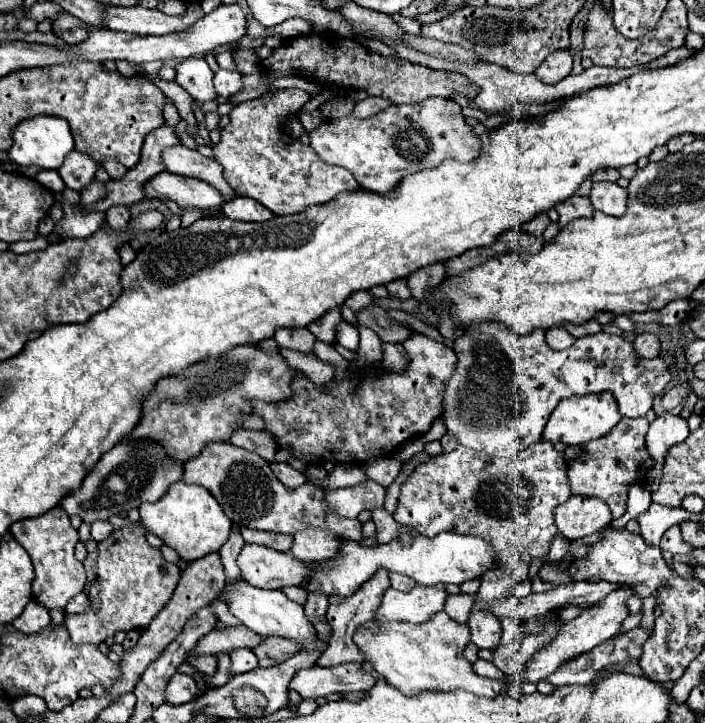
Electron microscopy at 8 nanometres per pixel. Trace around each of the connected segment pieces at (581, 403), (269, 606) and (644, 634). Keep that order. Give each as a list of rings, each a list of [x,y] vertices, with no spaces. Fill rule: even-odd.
[[[611,392],[587,394],[581,398],[565,398],[551,412],[543,438],[551,442],[563,442],[563,444],[585,444],[589,440],[605,436],[619,420],[621,420],[621,414],[617,412],[617,402],[613,400]]]
[[[247,582],[227,584],[221,598],[229,604],[229,610],[233,616],[237,616],[249,630],[261,634],[261,636],[281,636],[295,640],[301,644],[303,650],[325,650],[327,644],[315,630],[315,626],[305,616],[305,610],[301,604],[289,600],[281,590],[261,590],[255,586],[249,586]]]
[[[641,624],[635,626],[629,632],[617,634],[611,640],[607,640],[605,644],[599,644],[597,648],[591,648],[589,652],[583,652],[583,656],[575,656],[573,660],[567,660],[565,664],[561,664],[561,668],[557,668],[557,672],[553,672],[553,676],[549,676],[547,682],[553,684],[553,686],[561,686],[561,684],[589,684],[593,678],[597,678],[609,666],[627,664],[627,662],[639,660],[641,658],[641,648],[643,648],[645,640],[649,640],[651,634],[653,634],[653,628],[643,628]]]

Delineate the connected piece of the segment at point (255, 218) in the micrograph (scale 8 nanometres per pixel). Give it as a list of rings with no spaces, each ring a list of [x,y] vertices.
[[[237,196],[225,202],[223,214],[231,220],[241,220],[241,222],[265,222],[273,218],[273,212],[267,210],[263,204],[259,204],[253,198],[243,198],[243,196]]]

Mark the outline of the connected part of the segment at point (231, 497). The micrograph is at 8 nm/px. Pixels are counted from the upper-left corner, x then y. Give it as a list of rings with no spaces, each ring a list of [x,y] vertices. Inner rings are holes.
[[[213,442],[213,444],[207,444],[195,458],[187,460],[185,462],[185,474],[183,474],[183,482],[187,484],[199,484],[203,488],[207,488],[211,492],[211,496],[219,502],[219,506],[223,508],[225,516],[237,524],[237,526],[247,526],[247,528],[255,528],[255,530],[265,530],[265,532],[279,532],[279,534],[295,534],[299,530],[305,530],[305,528],[329,528],[331,532],[335,532],[337,536],[341,538],[347,538],[347,540],[361,540],[361,522],[359,520],[349,520],[349,518],[341,518],[341,516],[335,516],[331,512],[327,512],[323,508],[323,490],[315,488],[311,482],[291,490],[291,488],[285,488],[277,478],[275,474],[271,472],[271,466],[267,460],[263,460],[261,456],[257,456],[255,452],[249,452],[249,450],[243,450],[243,448],[237,448],[229,442]]]

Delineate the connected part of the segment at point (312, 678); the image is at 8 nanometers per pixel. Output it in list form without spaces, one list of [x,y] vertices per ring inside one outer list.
[[[351,662],[351,664],[339,664],[333,668],[305,668],[299,670],[291,680],[291,690],[297,690],[301,698],[319,698],[329,696],[335,692],[347,694],[347,692],[365,692],[375,686],[375,676],[371,676],[363,664]]]

